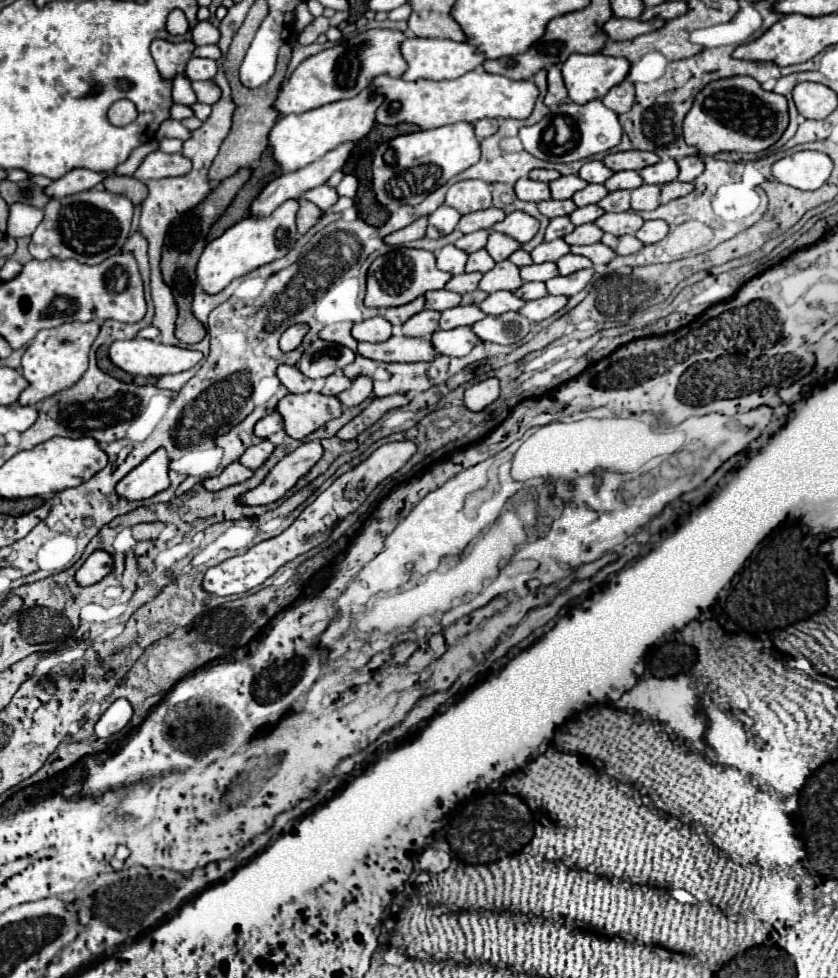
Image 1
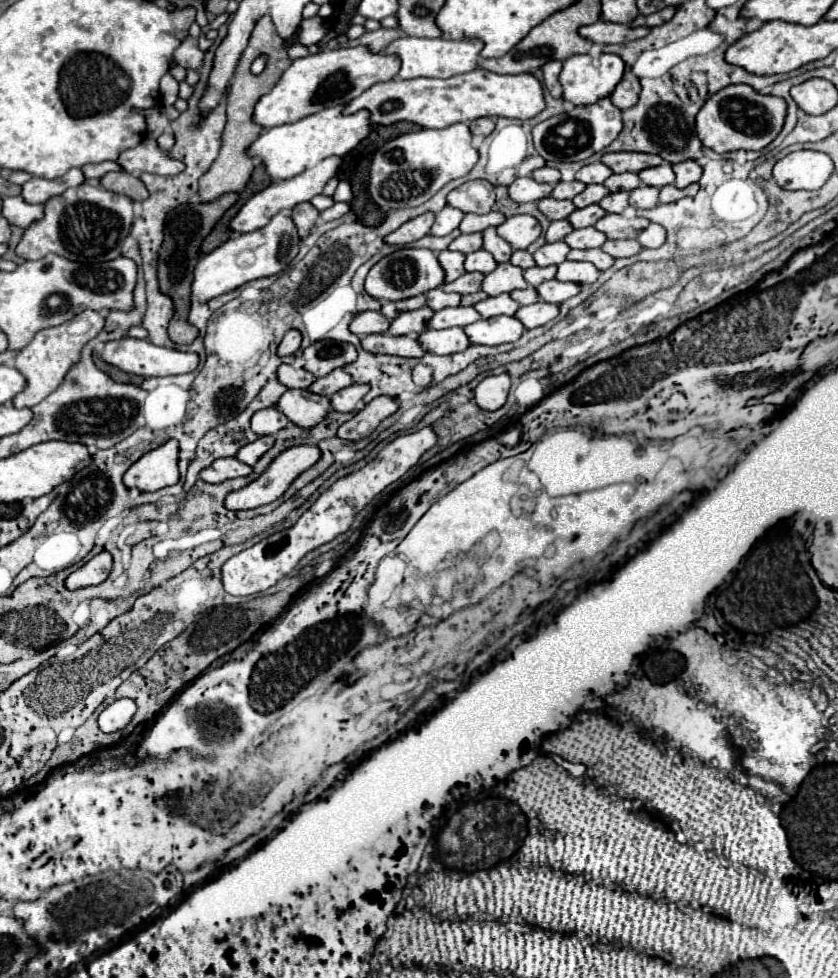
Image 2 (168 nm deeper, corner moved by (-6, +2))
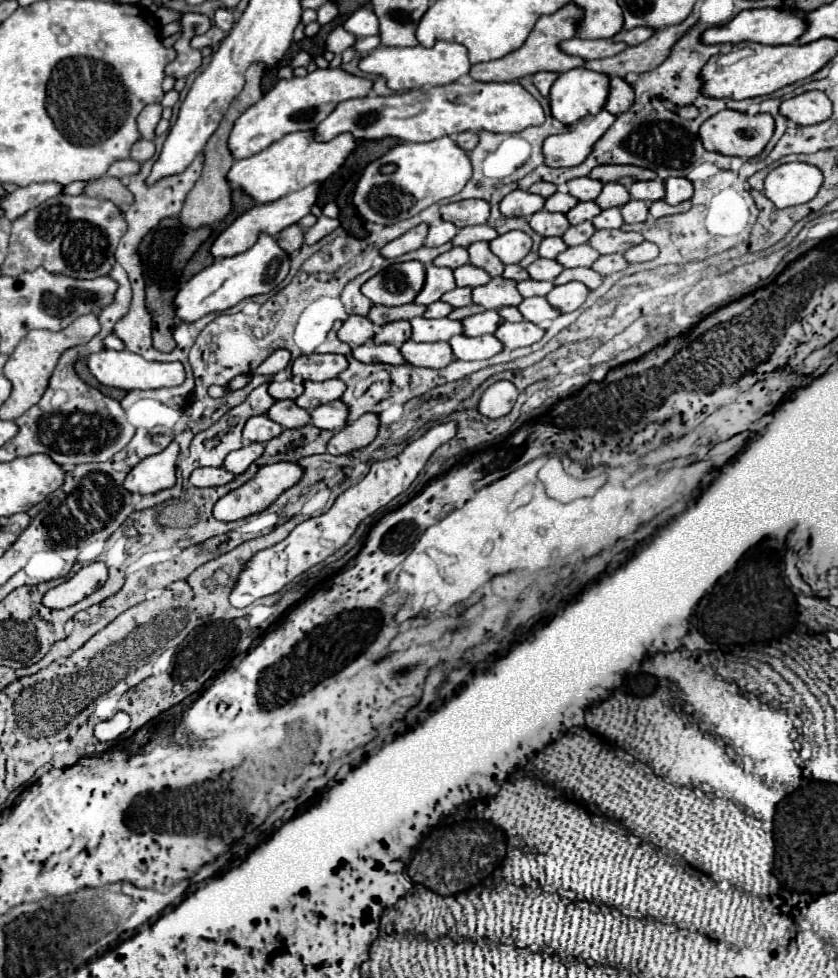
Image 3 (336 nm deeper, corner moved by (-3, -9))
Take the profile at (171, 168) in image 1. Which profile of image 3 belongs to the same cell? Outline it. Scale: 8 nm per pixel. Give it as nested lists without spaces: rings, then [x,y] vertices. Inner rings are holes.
[[[125,158],[125,160],[119,160],[119,162],[115,162],[109,170],[107,170],[107,176],[109,178],[127,178],[127,176],[133,176],[133,174],[137,174],[141,170],[141,164],[137,162],[137,160],[133,160],[133,158]]]

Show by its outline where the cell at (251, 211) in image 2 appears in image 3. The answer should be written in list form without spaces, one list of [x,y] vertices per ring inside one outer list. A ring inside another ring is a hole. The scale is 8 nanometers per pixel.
[[[319,182],[309,184],[309,186],[305,186],[305,188],[297,190],[297,192],[291,192],[291,194],[287,194],[287,196],[275,200],[275,202],[253,206],[251,210],[247,210],[245,214],[241,214],[227,230],[223,230],[223,232],[219,234],[219,238],[217,238],[217,240],[213,242],[213,246],[211,246],[211,254],[213,254],[215,258],[227,258],[227,256],[241,254],[241,252],[249,250],[249,248],[255,244],[255,240],[259,238],[259,230],[261,230],[261,232],[267,232],[267,234],[271,234],[271,236],[279,234],[283,228],[287,228],[287,226],[299,222],[303,216],[307,216],[307,214],[311,212],[311,206],[313,206],[315,200],[317,200],[317,192],[319,192]]]

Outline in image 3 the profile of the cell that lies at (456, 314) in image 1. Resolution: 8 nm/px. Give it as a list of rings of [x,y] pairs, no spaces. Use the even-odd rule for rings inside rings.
[[[413,318],[413,342],[441,342],[451,340],[455,334],[463,334],[463,322],[451,320],[451,318],[439,318],[439,320],[427,320],[427,318]]]

